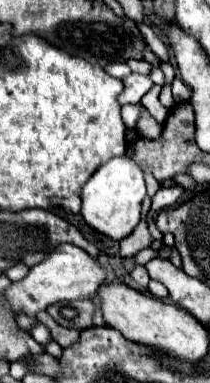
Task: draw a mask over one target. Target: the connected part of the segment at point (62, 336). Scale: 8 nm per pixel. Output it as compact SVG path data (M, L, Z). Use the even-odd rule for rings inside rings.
M47 311L37 313L37 321L39 321L39 323L43 323L43 325L49 329L51 337L53 337L61 347L69 347L69 345L73 345L73 343L77 341L77 337L79 337L79 331L61 327L57 321L53 321L53 319L49 317L49 313L47 313Z

